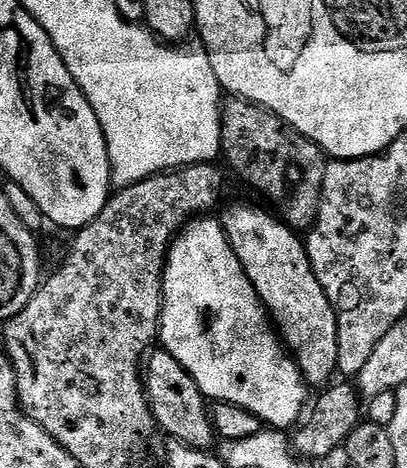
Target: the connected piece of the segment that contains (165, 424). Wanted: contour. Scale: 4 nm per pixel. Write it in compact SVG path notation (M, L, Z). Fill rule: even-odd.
M155 350L145 360L145 387L147 399L151 402L151 412L155 423L171 435L172 441L187 444L190 448L210 449L211 443L216 443L215 428L211 425L209 401L197 382L165 350ZM159 351L159 352L158 352Z

